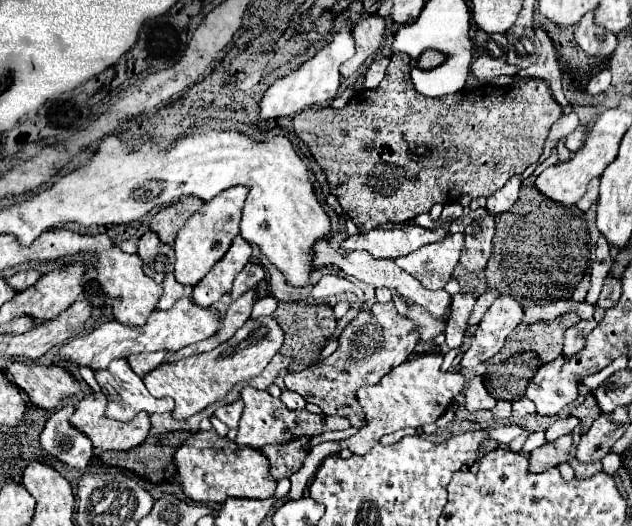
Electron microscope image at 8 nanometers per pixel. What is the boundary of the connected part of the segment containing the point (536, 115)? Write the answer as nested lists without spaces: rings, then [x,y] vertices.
[[[395,52],[389,60],[389,66],[387,66],[387,74],[383,78],[383,82],[375,88],[375,90],[359,90],[355,92],[355,96],[349,100],[349,104],[341,110],[335,110],[331,106],[311,106],[303,112],[299,112],[295,118],[293,118],[293,128],[297,132],[297,136],[307,144],[309,152],[313,154],[313,158],[321,164],[321,168],[325,170],[327,174],[327,180],[329,180],[329,186],[331,186],[331,194],[337,196],[341,208],[345,210],[345,214],[361,228],[361,232],[369,232],[371,228],[383,224],[383,222],[395,222],[395,224],[403,224],[411,218],[415,218],[417,214],[421,212],[429,212],[433,204],[441,202],[441,204],[447,204],[447,202],[457,202],[461,196],[469,196],[471,200],[477,200],[479,196],[485,196],[489,198],[495,190],[499,190],[511,176],[515,174],[523,174],[523,170],[531,164],[537,162],[537,158],[541,156],[543,152],[543,144],[545,144],[545,138],[547,138],[547,132],[549,128],[553,126],[553,122],[561,116],[563,108],[555,102],[547,82],[539,80],[539,78],[531,78],[527,80],[525,84],[515,84],[515,86],[493,86],[493,84],[485,84],[481,88],[475,88],[475,90],[461,90],[461,92],[455,92],[455,94],[447,94],[447,96],[439,96],[439,98],[427,98],[423,94],[419,94],[411,82],[411,76],[409,76],[409,58],[405,54],[399,54]]]

